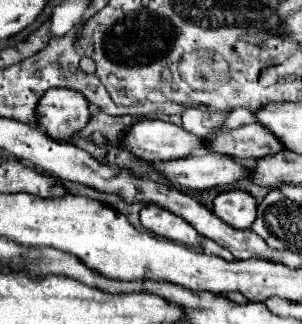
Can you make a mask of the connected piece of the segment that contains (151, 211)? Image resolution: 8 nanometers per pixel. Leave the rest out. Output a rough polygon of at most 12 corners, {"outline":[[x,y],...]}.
{"outline":[[156,204],[140,210],[148,232],[198,248],[204,238],[184,218]]}

